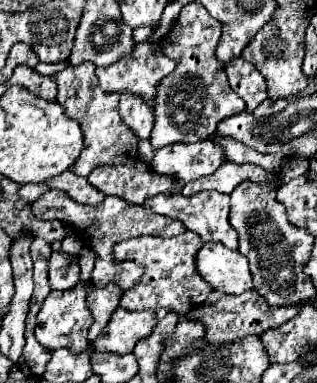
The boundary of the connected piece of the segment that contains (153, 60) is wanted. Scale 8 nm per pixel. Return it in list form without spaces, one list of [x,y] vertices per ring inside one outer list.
[[[135,42],[133,52],[121,56],[115,64],[105,66],[105,68],[97,68],[97,76],[99,76],[99,84],[105,92],[129,92],[135,96],[141,96],[149,106],[155,106],[155,96],[157,96],[157,88],[163,82],[163,78],[167,74],[171,74],[177,68],[175,60],[167,58],[163,54],[163,50],[159,48],[159,44],[151,44],[151,42]]]

